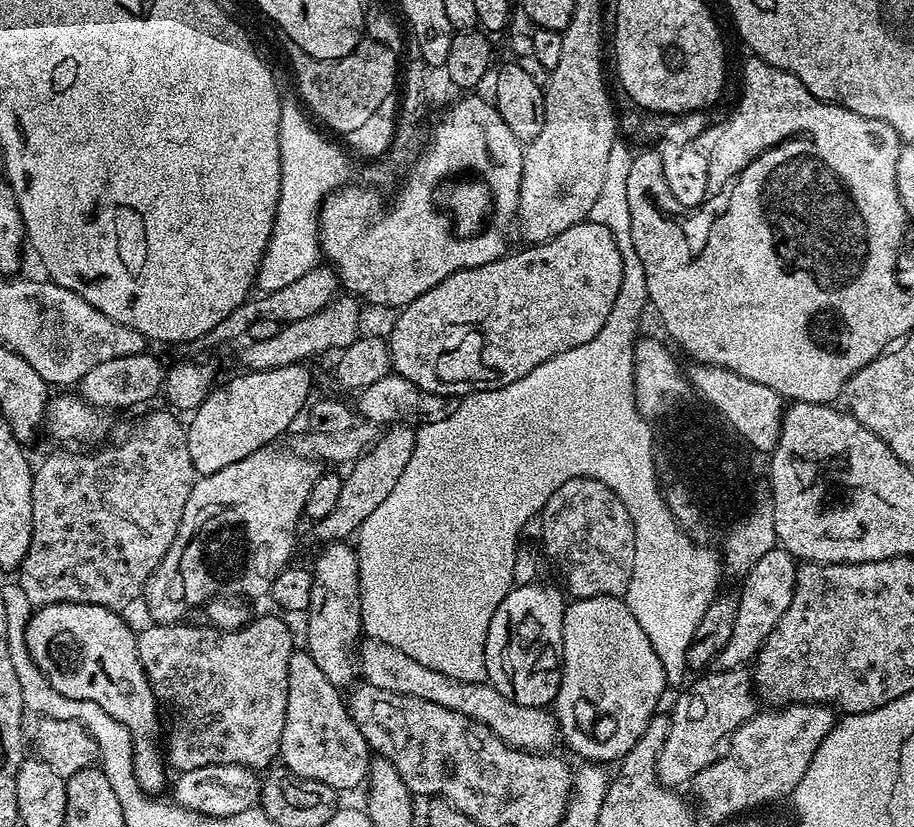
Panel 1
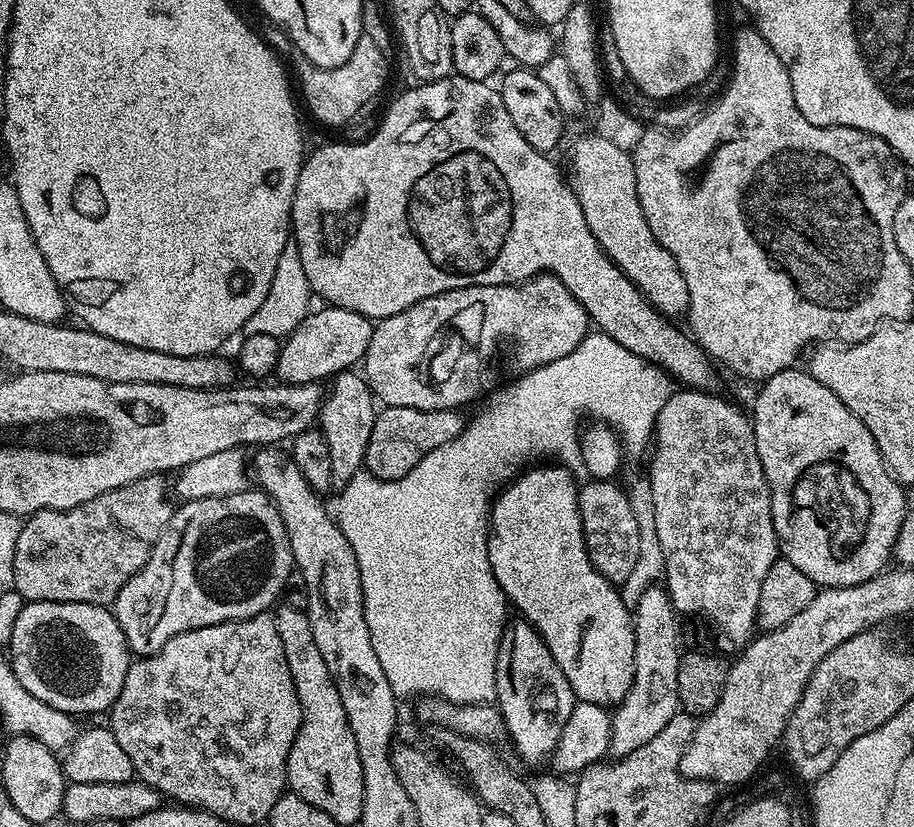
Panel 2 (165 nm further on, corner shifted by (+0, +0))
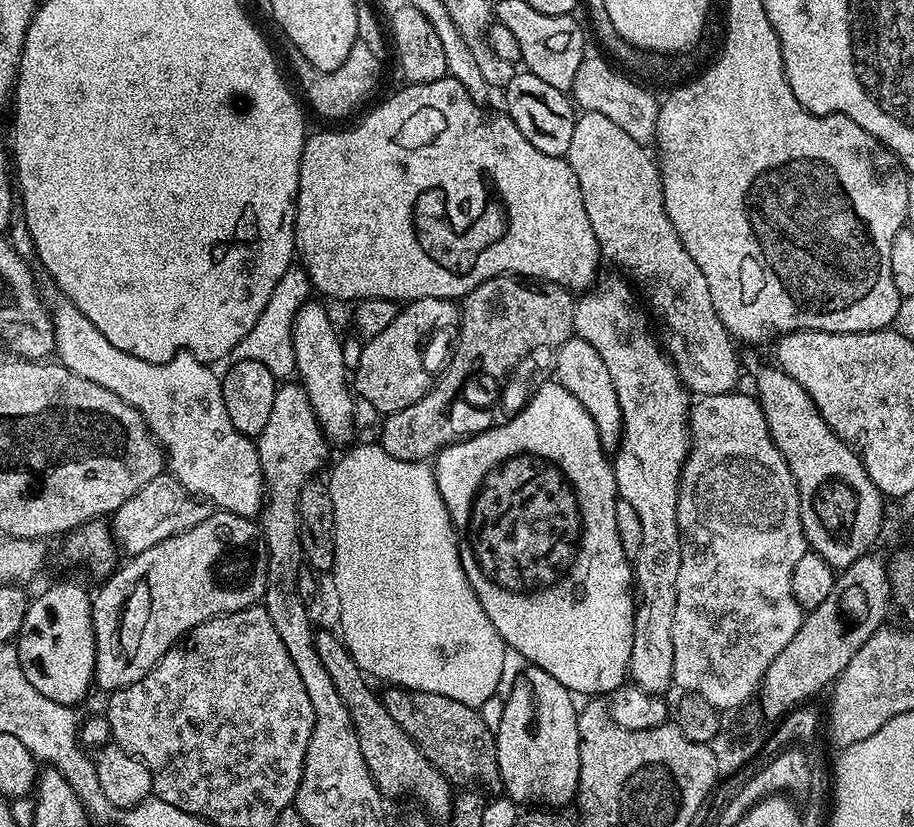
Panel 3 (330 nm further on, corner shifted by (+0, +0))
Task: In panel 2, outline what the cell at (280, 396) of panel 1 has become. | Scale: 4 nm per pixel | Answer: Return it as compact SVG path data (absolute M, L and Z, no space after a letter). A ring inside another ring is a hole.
M331 306L318 308L309 311L303 322L281 343L274 372L285 384L315 384L327 381L338 372L355 369L370 346L373 321L362 314L354 314L354 310Z

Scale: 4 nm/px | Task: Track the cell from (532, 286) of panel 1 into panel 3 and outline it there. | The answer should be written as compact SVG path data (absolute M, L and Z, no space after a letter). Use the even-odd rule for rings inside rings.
M422 298L421 300L407 301L397 311L394 322L382 330L382 334L374 334L374 338L364 340L360 349L360 361L354 369L354 388L360 396L372 408L377 408L380 414L397 412L406 406L416 404L418 398L422 398L430 387L430 375L428 368L424 365L424 352L420 347L424 344L424 339L431 332L436 332L439 328L448 328L457 323L460 319L460 308L453 301L442 298Z

